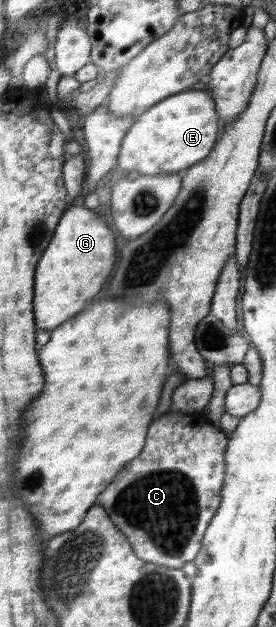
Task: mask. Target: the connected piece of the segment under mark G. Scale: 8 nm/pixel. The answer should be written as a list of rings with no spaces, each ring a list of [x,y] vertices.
[[[82,203],[64,212],[55,232],[56,240],[52,240],[48,252],[44,252],[44,260],[40,260],[40,268],[36,268],[36,328],[40,330],[54,330],[58,324],[84,310],[88,300],[100,292],[102,284],[110,276],[110,270],[114,266],[112,262],[116,262],[116,246],[112,232],[100,218],[96,218],[88,208],[84,208]]]

